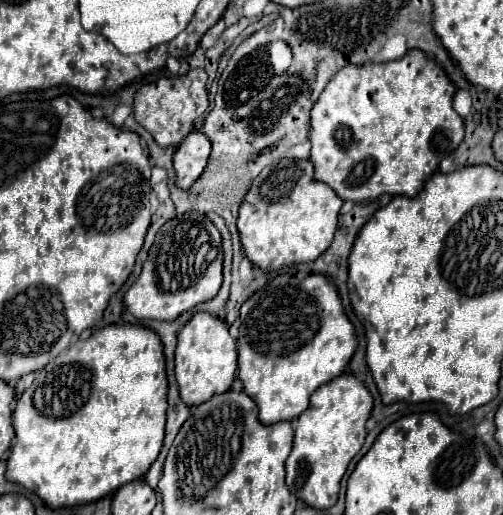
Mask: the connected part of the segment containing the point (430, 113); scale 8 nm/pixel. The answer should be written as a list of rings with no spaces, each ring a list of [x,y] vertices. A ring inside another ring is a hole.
[[[413,49],[405,57],[389,63],[347,65],[337,71],[317,103],[311,109],[311,163],[315,167],[315,181],[327,183],[343,201],[375,201],[383,193],[415,197],[431,177],[439,161],[453,155],[463,141],[465,125],[459,113],[451,107],[455,87],[445,71],[421,51]]]

